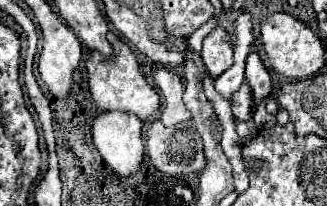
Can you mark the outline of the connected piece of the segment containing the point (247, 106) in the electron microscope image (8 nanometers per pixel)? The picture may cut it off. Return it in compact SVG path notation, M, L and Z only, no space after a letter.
M244 83L232 101L232 113L238 121L250 121L254 115L254 97L248 83Z

